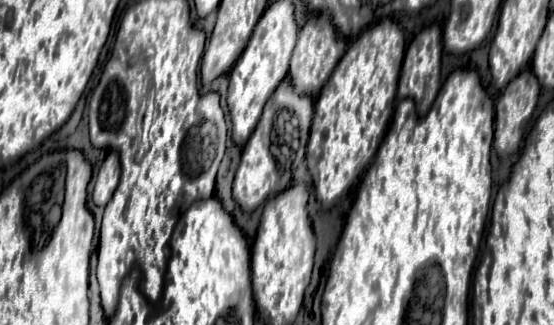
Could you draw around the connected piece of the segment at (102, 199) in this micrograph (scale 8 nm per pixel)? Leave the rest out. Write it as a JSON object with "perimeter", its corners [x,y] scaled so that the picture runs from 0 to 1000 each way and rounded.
{"perimeter":[[[200,465],[182,520],[179,520],[179,538],[175,538],[175,557],[171,557],[171,588],[168,588],[168,618],[171,631],[179,637],[190,637],[204,600],[204,588],[211,582],[211,563],[215,563],[215,538],[218,538],[218,520],[215,520],[215,477],[208,465]]]}

